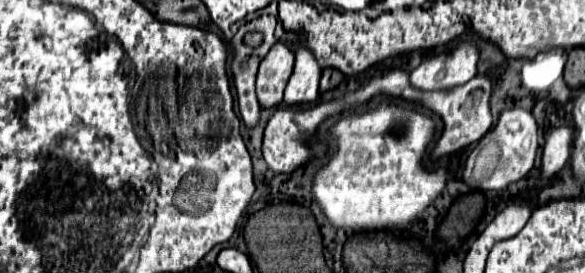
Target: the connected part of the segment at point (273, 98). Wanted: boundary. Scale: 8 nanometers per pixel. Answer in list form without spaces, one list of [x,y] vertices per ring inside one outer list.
[[[276,42],[266,58],[260,62],[258,80],[256,80],[256,94],[262,108],[274,108],[282,104],[282,92],[294,68],[294,54],[292,50]]]

